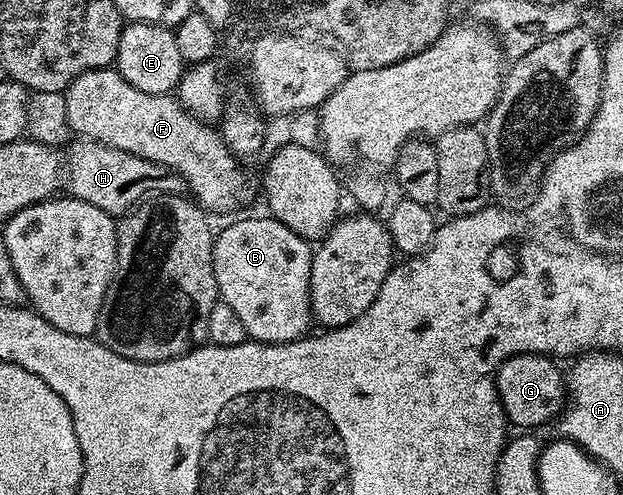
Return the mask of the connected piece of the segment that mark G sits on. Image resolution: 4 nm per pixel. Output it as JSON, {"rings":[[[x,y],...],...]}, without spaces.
{"rings":[[[525,352],[508,358],[498,368],[498,400],[502,404],[505,419],[509,423],[511,420],[518,430],[538,430],[534,428],[548,423],[550,419],[553,421],[563,411],[568,384],[563,369],[561,372],[554,364],[557,363],[551,357]]]}

